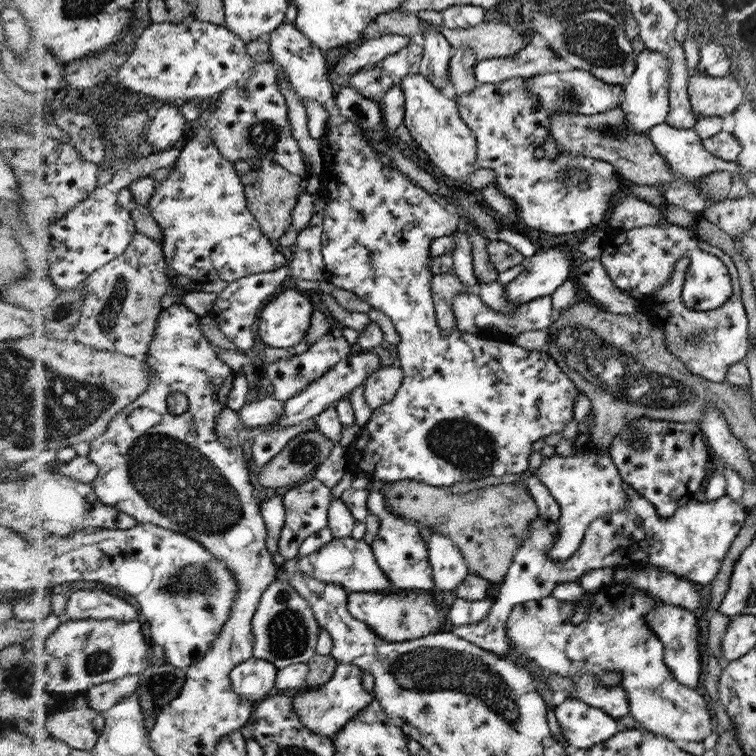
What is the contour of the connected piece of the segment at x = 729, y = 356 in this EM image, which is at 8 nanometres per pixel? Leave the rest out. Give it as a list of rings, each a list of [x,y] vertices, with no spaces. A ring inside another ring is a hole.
[[[699,240],[698,248],[713,254],[722,260],[729,270],[733,293],[727,302],[714,310],[690,310],[682,300],[681,292],[685,283],[686,270],[690,265],[689,257],[683,256],[674,266],[673,276],[667,284],[655,290],[648,298],[643,298],[639,303],[644,315],[650,317],[656,324],[660,324],[665,332],[665,342],[670,352],[678,357],[695,375],[700,375],[712,382],[726,382],[729,366],[737,364],[748,356],[749,350],[749,322],[741,299],[741,286],[737,267],[727,252]]]

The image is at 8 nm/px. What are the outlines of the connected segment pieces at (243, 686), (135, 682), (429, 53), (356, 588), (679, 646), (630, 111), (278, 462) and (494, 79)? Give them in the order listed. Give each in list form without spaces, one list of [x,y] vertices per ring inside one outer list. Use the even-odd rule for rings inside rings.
[[[254,657],[234,670],[233,683],[245,699],[257,703],[266,700],[277,688],[280,671],[273,662]]]
[[[131,674],[112,682],[105,682],[87,691],[87,698],[96,710],[106,714],[118,706],[127,696],[132,696],[140,688],[140,674]]]
[[[428,22],[424,25],[424,35],[419,41],[425,48],[419,73],[436,84],[438,88],[446,87],[449,82],[448,69],[454,48],[449,40],[446,40],[444,35]]]
[[[334,538],[316,553],[300,558],[298,564],[304,576],[320,579],[323,582],[342,586],[352,592],[401,592],[394,588],[390,580],[378,566],[376,555],[377,546],[368,545],[364,539]]]
[[[659,599],[659,602],[645,614],[645,619],[665,645],[664,661],[669,665],[674,678],[684,686],[698,688],[702,664],[700,664],[700,630],[696,616],[685,608],[672,606]]]
[[[645,48],[637,56],[637,68],[633,76],[623,86],[625,100],[620,104],[624,112],[625,127],[635,133],[647,133],[654,126],[667,121],[670,111],[671,62],[660,51]]]
[[[318,426],[302,432],[270,464],[260,469],[259,483],[268,489],[300,483],[332,451],[332,442]]]
[[[527,42],[515,55],[478,60],[474,76],[479,84],[499,83],[523,76],[530,79],[546,72],[553,60],[560,60],[550,47],[534,46]]]

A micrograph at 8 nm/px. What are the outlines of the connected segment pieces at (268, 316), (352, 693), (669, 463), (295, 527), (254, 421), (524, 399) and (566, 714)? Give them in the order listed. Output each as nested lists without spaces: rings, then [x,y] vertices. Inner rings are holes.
[[[297,288],[286,289],[270,300],[261,314],[259,324],[259,339],[276,348],[302,348],[303,338],[308,334],[312,324],[312,314],[315,311],[312,305],[312,292],[301,291]]]
[[[338,662],[332,678],[327,680],[321,688],[305,687],[294,694],[292,697],[294,714],[298,714],[300,722],[304,723],[304,726],[307,726],[312,732],[333,740],[333,736],[346,723],[361,714],[361,710],[376,699],[374,691],[369,692],[364,689],[362,674],[361,667]]]
[[[643,416],[630,422],[629,426],[614,438],[610,446],[609,455],[621,474],[624,484],[629,484],[644,499],[657,508],[658,515],[664,519],[671,519],[678,508],[692,501],[701,499],[701,487],[709,478],[706,464],[710,461],[710,450],[707,449],[707,438],[698,423],[679,423],[670,420],[656,420]],[[634,442],[643,442],[642,449],[636,449]]]
[[[311,479],[310,482],[300,483],[284,494],[282,501],[286,512],[285,521],[282,525],[280,535],[280,553],[284,558],[299,557],[299,546],[303,540],[312,536],[318,530],[323,529],[328,524],[328,510],[331,504],[332,491],[320,480]]]
[[[272,396],[245,404],[241,408],[241,419],[247,427],[260,428],[277,421],[283,410],[283,402]]]
[[[282,22],[282,26],[278,31],[270,34],[270,40],[273,52],[274,66],[283,70],[283,75],[287,78],[290,90],[300,98],[300,104],[306,106],[306,102],[320,102],[322,107],[329,114],[329,119],[325,128],[325,136],[321,138],[323,152],[326,164],[323,173],[320,175],[322,185],[319,190],[326,196],[323,218],[323,234],[321,236],[321,253],[325,264],[326,279],[330,284],[349,290],[370,304],[372,309],[383,312],[394,323],[395,329],[400,337],[400,342],[395,345],[397,348],[399,366],[404,370],[405,376],[401,388],[397,390],[396,396],[392,401],[383,404],[381,407],[372,411],[370,420],[361,427],[360,436],[353,442],[348,449],[348,458],[350,460],[350,468],[355,473],[362,473],[368,481],[386,481],[392,483],[403,479],[417,480],[418,482],[429,484],[430,486],[439,486],[448,488],[457,482],[465,480],[477,481],[486,479],[489,476],[504,476],[504,474],[521,474],[526,472],[528,468],[528,458],[532,454],[532,444],[536,440],[546,439],[554,433],[562,433],[566,428],[566,424],[572,420],[574,416],[574,402],[578,396],[578,389],[574,382],[566,374],[557,361],[548,354],[546,349],[543,350],[526,350],[525,347],[515,345],[513,342],[501,343],[500,341],[491,341],[490,339],[478,338],[478,335],[461,331],[456,328],[451,333],[445,333],[439,326],[436,317],[436,307],[433,305],[432,278],[430,263],[433,260],[432,254],[429,253],[429,246],[436,239],[448,237],[452,232],[456,232],[456,228],[460,227],[461,216],[450,207],[442,205],[436,197],[431,195],[424,187],[418,186],[412,179],[402,174],[400,170],[390,166],[386,162],[385,156],[376,150],[370,144],[370,139],[362,133],[362,128],[354,122],[348,120],[340,114],[336,107],[336,93],[330,84],[330,66],[326,64],[326,59],[322,55],[322,51],[301,31],[298,31],[294,22]]]
[[[576,697],[559,699],[554,712],[563,737],[575,750],[608,741],[621,729],[612,715]]]

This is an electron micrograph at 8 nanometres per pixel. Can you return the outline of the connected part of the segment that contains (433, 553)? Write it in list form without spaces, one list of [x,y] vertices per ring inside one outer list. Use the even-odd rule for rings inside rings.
[[[432,532],[429,559],[433,566],[436,592],[450,597],[467,576],[467,564],[459,548],[447,536]]]

